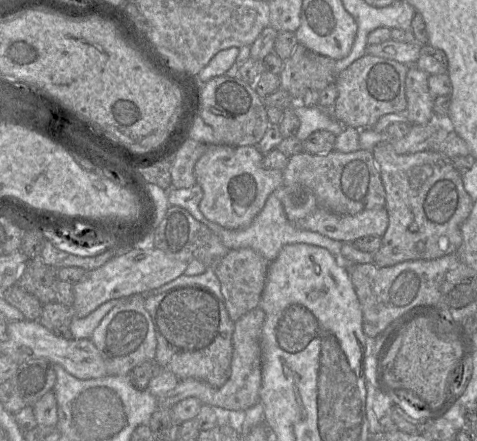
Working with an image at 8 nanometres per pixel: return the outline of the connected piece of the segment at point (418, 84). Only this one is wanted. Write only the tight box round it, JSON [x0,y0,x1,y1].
[405,66,436,125]

